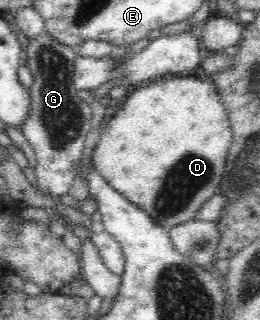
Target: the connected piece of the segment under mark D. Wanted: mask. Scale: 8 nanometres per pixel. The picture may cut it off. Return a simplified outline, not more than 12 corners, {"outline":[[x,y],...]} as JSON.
{"outline":[[214,83],[136,87],[92,163],[169,231],[218,193]]}

